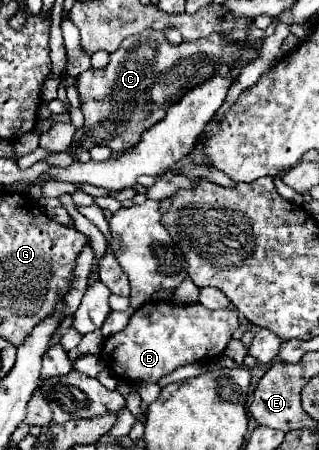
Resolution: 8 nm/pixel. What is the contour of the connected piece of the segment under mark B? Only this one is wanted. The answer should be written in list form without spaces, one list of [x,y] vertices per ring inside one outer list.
[[[146,302],[144,306],[140,306],[136,310],[136,314],[130,316],[128,326],[122,332],[116,332],[106,340],[104,352],[106,352],[106,360],[110,360],[110,368],[114,372],[120,372],[122,378],[158,382],[162,376],[176,370],[178,366],[208,360],[208,358],[222,354],[222,350],[230,342],[232,332],[236,328],[238,328],[238,314],[232,306],[226,310],[208,310],[202,304],[180,306],[180,304],[172,304],[172,302]]]

